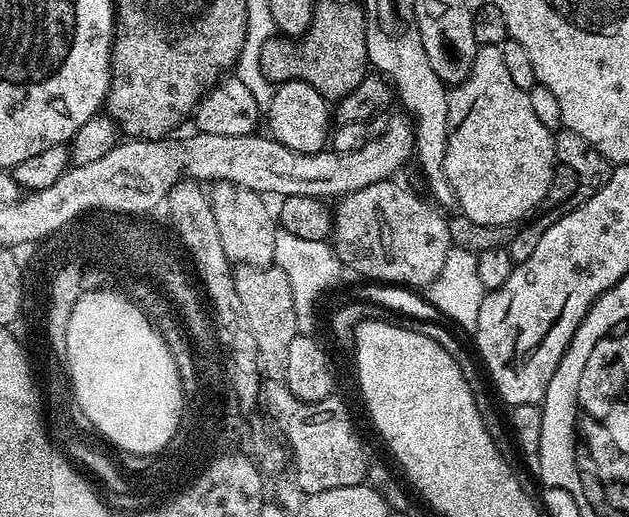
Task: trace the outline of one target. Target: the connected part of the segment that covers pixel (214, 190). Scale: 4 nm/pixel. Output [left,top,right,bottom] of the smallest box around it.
[210,181,278,269]

